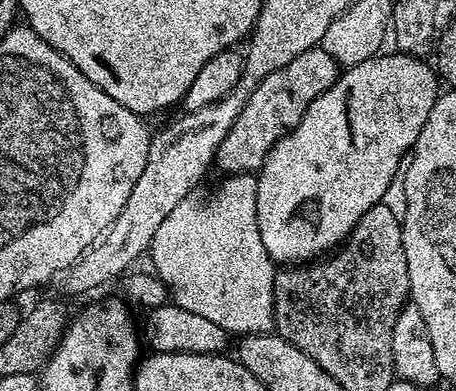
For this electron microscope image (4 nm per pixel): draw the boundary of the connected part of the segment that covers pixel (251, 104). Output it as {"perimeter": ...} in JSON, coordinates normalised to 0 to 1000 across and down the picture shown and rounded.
{"perimeter":[[[704,120],[664,130],[629,169],[599,182],[544,246],[526,294],[518,294],[518,315],[509,315],[509,335],[491,345],[491,366],[482,366],[478,379],[476,430],[487,430],[485,440],[496,448],[557,442],[572,432],[588,386],[596,386],[607,361],[645,330],[649,315],[658,315],[684,253],[711,243],[711,233],[737,212],[743,192],[741,156]]]}

